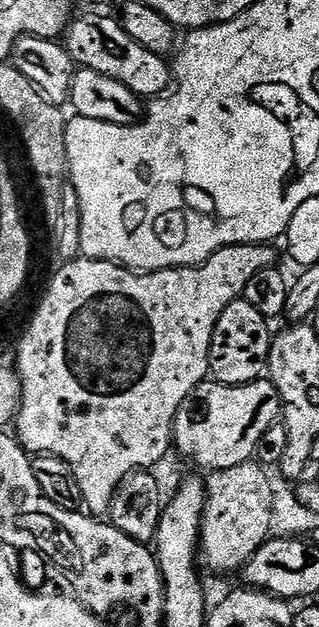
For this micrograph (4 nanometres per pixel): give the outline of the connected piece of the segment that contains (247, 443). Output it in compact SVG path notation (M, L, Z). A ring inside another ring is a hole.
M261 377L255 383L243 383L237 387L227 387L225 383L217 383L215 381L205 381L193 391L192 396L188 398L188 402L184 403L178 409L176 414L176 423L172 426L172 434L174 436L175 450L180 450L188 459L196 459L196 463L200 467L205 467L205 472L221 471L222 469L234 469L234 465L242 465L249 462L255 456L258 445L262 441L262 433L266 433L266 429L270 429L270 425L274 425L280 418L280 403L282 407L282 397L278 393L278 389L267 378Z

